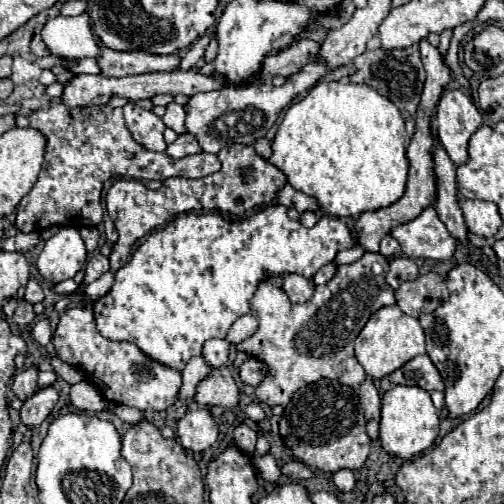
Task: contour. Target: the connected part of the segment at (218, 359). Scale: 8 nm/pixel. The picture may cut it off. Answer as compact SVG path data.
M210 338L202 346L202 358L210 368L220 368L228 360L228 350L230 350L230 344L226 340Z

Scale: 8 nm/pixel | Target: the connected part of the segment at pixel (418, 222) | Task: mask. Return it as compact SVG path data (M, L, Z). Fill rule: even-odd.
M430 206L418 218L392 228L390 232L402 246L408 258L450 260L456 250L456 240Z

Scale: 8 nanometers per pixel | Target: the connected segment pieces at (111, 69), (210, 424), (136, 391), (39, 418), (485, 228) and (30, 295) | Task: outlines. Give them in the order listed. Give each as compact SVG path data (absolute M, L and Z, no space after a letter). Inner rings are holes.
M94 34L94 40L98 42L100 54L96 56L96 62L100 66L100 74L108 78L122 78L132 74L146 74L146 72L172 72L180 66L180 56L158 56L144 50L132 50L132 52L118 52L100 42L100 38Z
M196 408L186 412L178 422L176 436L186 450L204 452L218 440L218 424L208 408Z
M82 306L68 308L60 316L52 342L58 358L82 370L86 378L98 388L102 398L108 402L132 406L138 410L166 410L178 398L182 386L180 370L152 360L132 342L106 340L96 328L94 314Z
M52 386L36 390L36 394L26 398L20 408L22 424L28 428L38 428L48 418L56 402L58 402L58 392Z
M460 200L460 208L464 214L464 222L468 230L476 236L490 238L502 226L496 204L484 200Z
M30 280L30 282L28 282L26 292L24 292L24 298L26 298L28 302L32 302L32 304L44 302L44 292L42 292L42 288L40 288L40 284L38 284L36 280Z

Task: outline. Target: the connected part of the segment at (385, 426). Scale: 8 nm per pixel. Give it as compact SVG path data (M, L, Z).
M394 386L382 396L382 420L380 420L380 444L388 454L402 460L412 460L414 456L428 450L438 436L438 412L430 400L430 394L416 386Z

